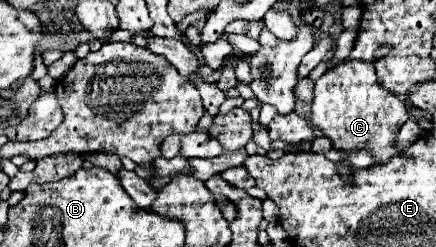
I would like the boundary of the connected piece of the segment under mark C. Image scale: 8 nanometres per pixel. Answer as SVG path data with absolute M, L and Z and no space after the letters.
M342 60L334 64L322 78L314 84L314 100L310 120L322 130L326 138L332 140L338 150L360 150L368 148L380 164L388 162L398 152L394 150L394 140L400 126L410 118L406 104L386 90L378 78L372 64L364 60Z

